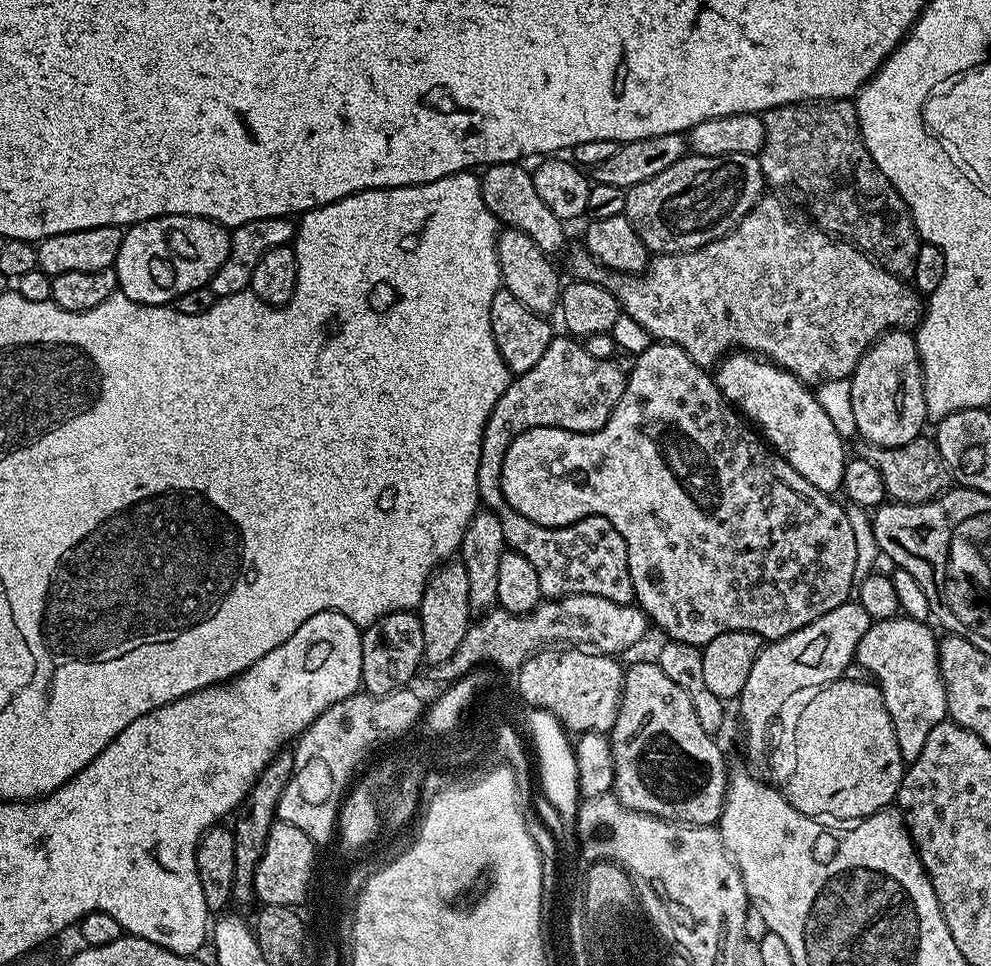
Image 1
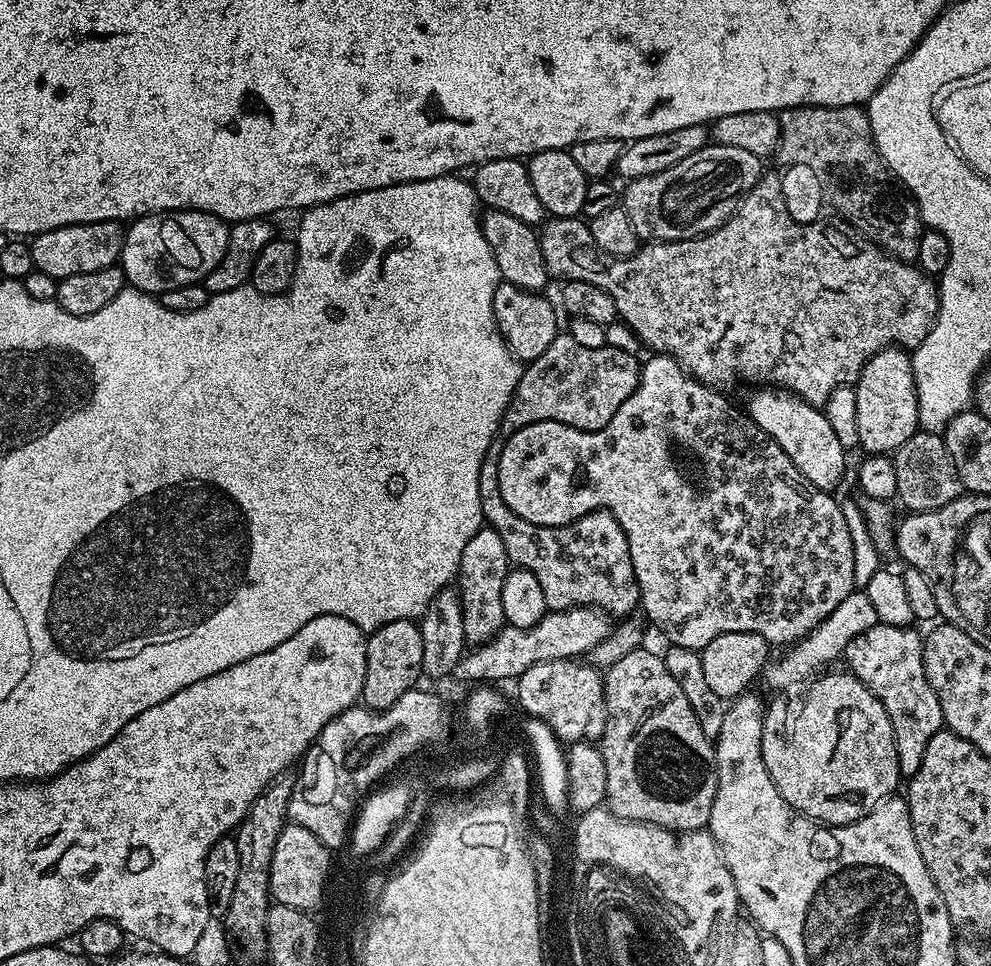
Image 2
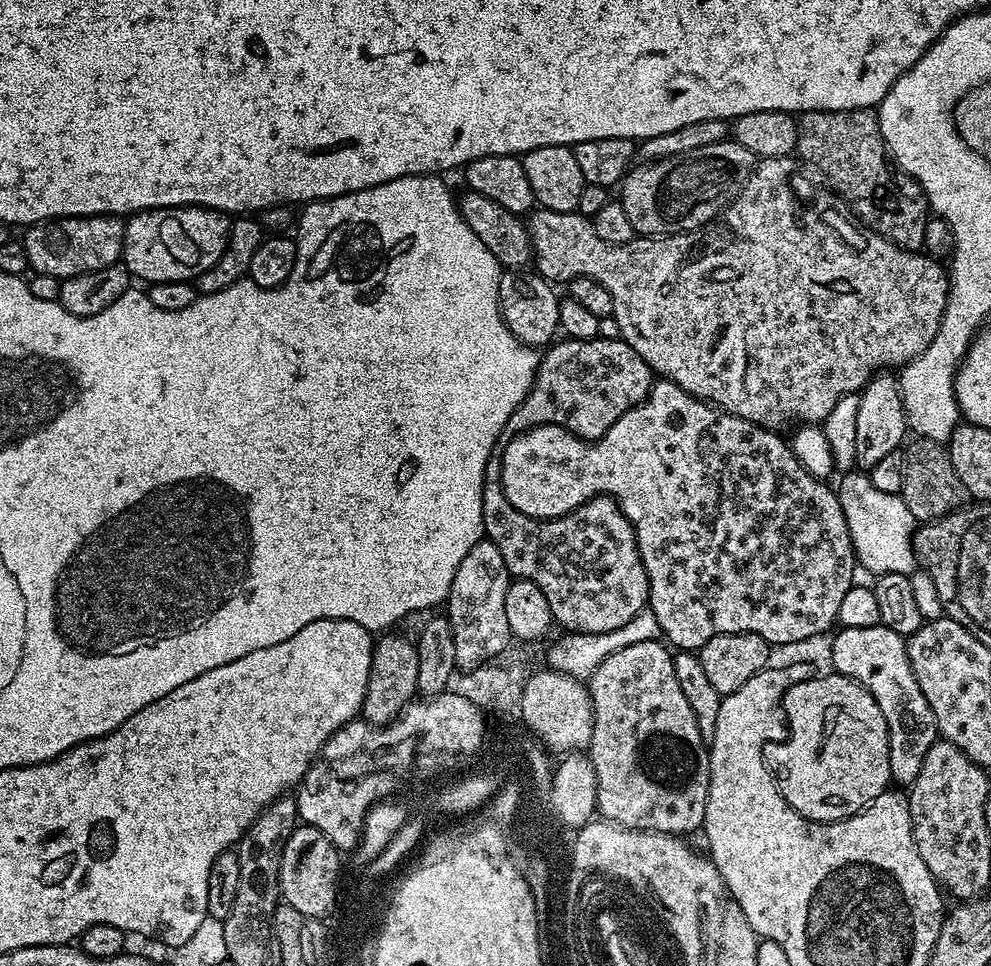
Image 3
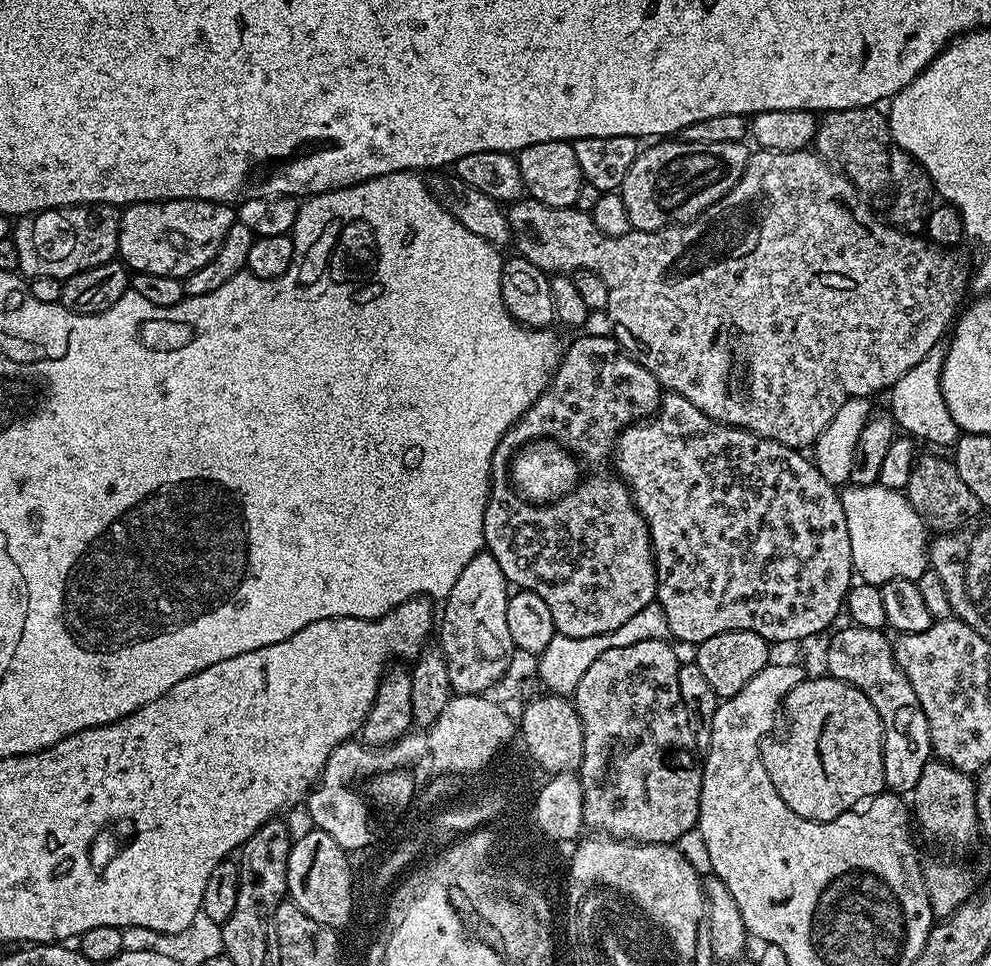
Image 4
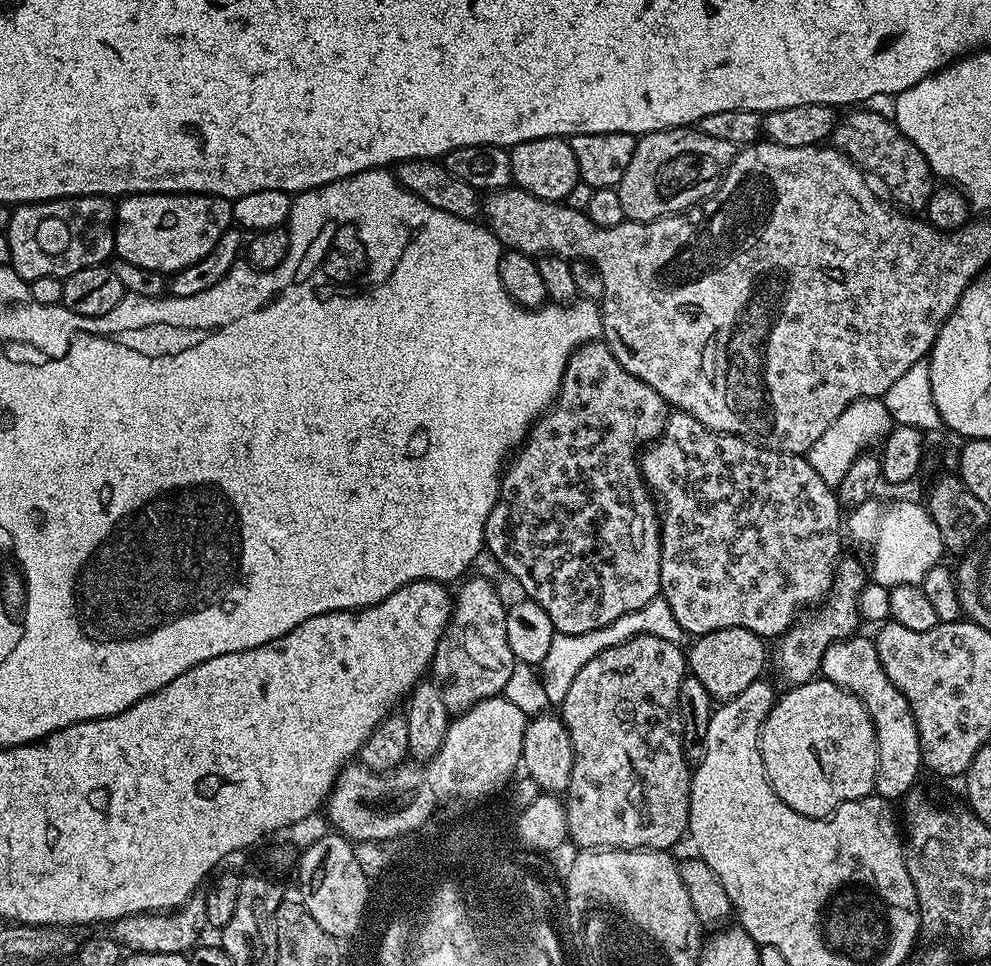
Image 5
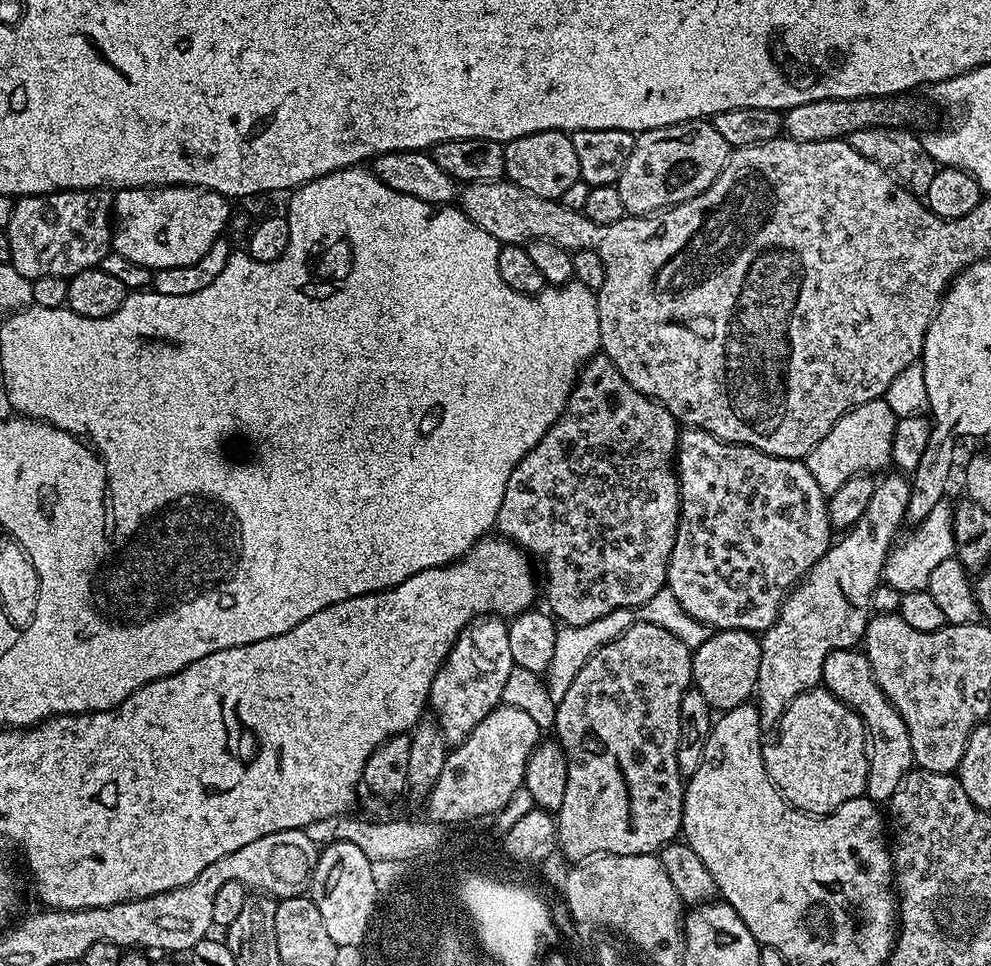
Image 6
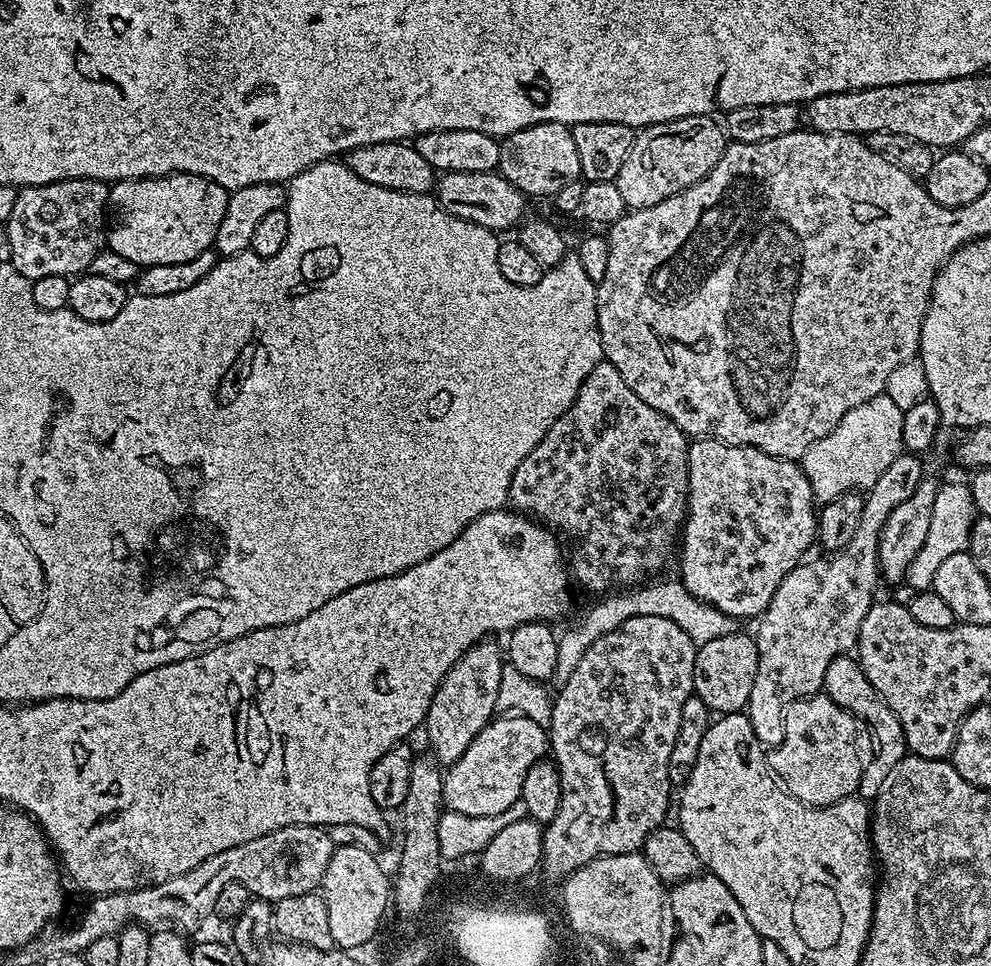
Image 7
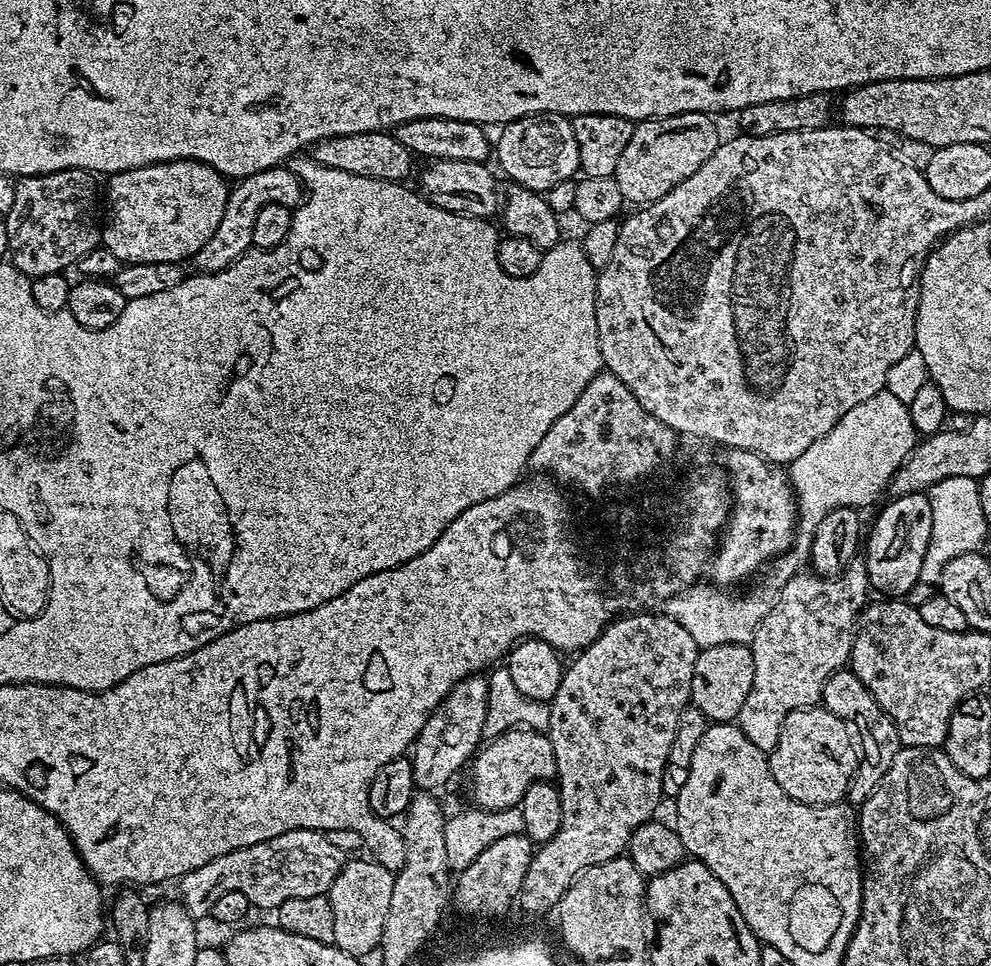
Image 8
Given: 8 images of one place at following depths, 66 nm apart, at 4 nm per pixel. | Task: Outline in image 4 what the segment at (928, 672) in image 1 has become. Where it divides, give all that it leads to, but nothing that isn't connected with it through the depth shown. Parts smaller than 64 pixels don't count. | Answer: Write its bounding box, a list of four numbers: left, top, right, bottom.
[824,627,934,794]

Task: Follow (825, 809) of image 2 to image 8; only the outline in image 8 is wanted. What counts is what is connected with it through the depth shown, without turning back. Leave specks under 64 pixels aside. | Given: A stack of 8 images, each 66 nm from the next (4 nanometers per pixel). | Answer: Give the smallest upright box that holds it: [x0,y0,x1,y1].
[768,706,858,804]

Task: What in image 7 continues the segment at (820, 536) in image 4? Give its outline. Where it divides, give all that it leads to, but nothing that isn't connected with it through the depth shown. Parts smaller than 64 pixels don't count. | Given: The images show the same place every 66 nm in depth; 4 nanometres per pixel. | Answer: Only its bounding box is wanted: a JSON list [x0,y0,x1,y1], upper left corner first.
[678,438,818,622]

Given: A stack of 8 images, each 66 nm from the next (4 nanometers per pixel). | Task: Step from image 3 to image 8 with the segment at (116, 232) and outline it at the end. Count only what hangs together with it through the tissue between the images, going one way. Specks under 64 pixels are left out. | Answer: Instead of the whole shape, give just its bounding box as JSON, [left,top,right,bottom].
[3,168,102,278]

